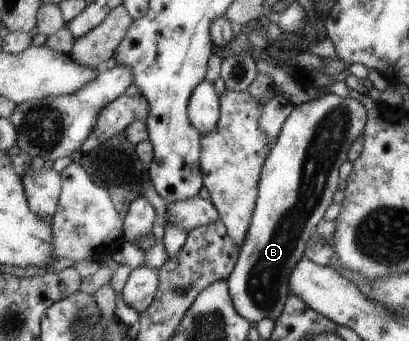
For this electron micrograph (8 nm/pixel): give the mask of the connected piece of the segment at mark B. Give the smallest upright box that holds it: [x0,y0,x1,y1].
[228,92,367,324]

